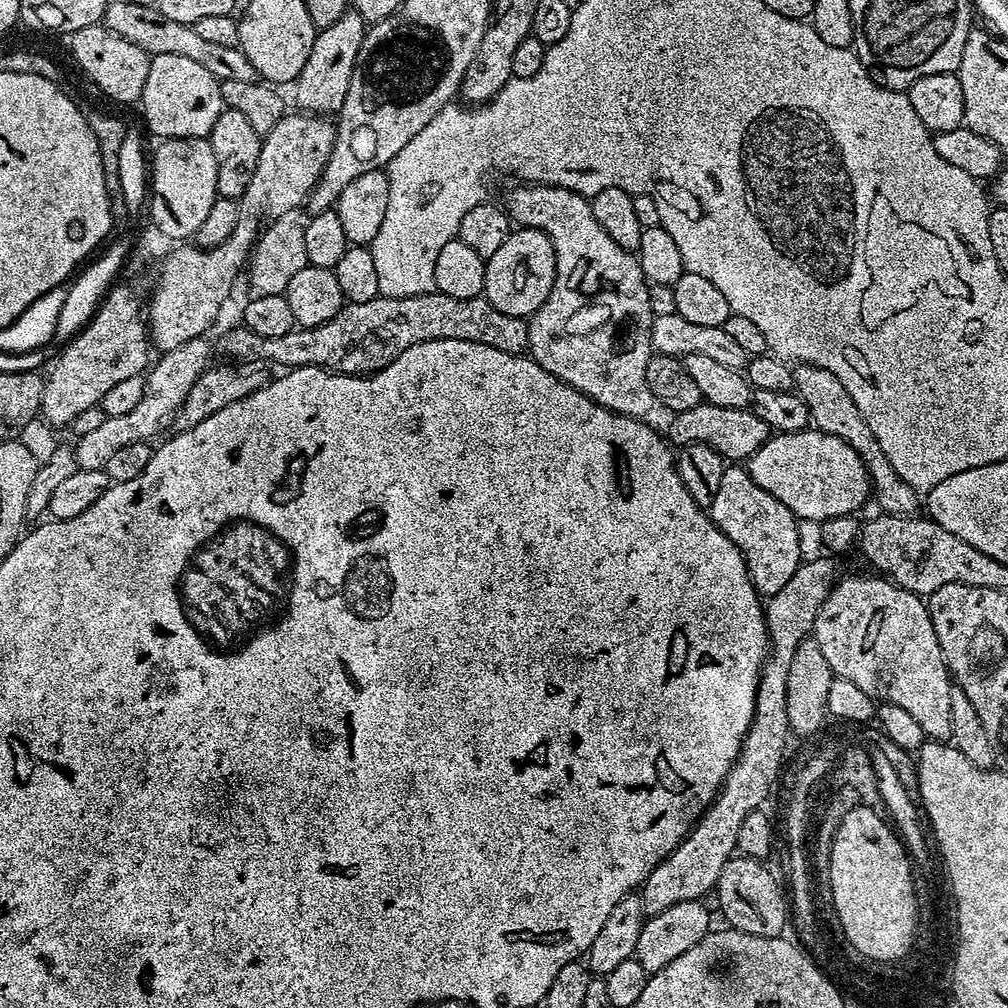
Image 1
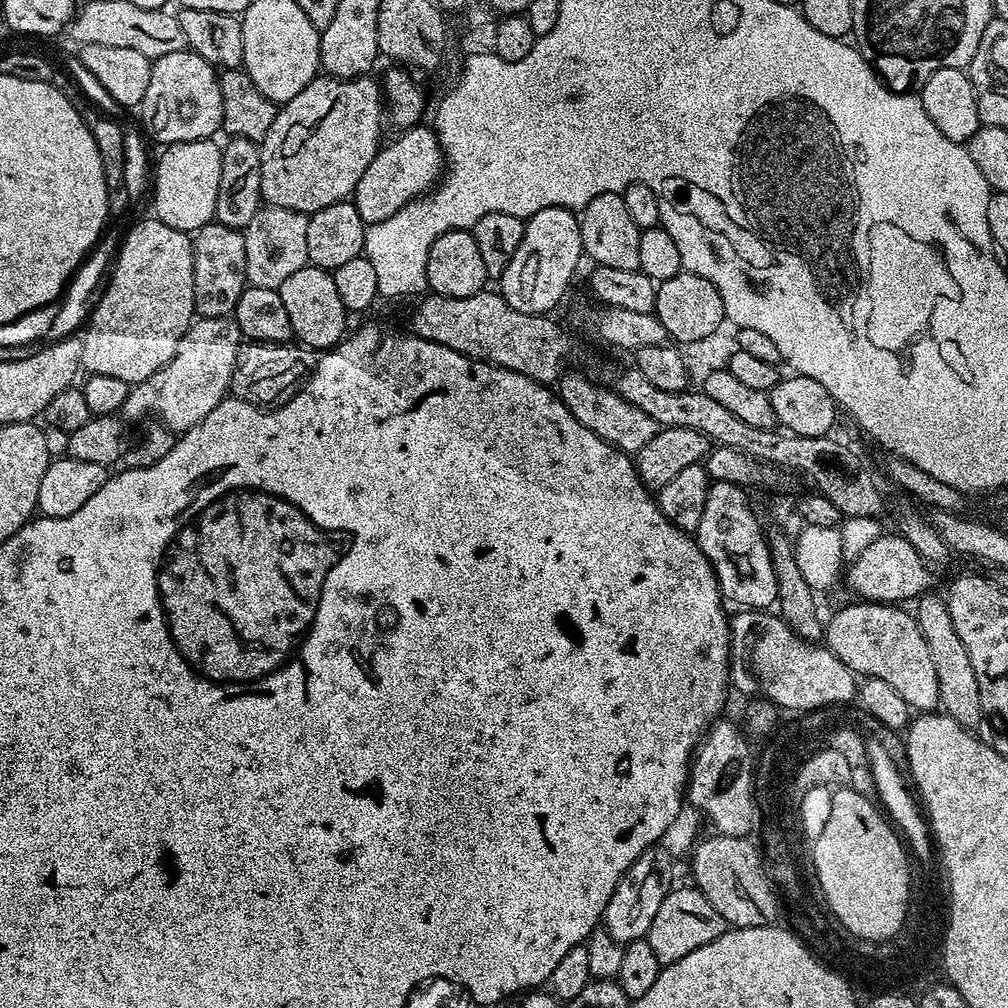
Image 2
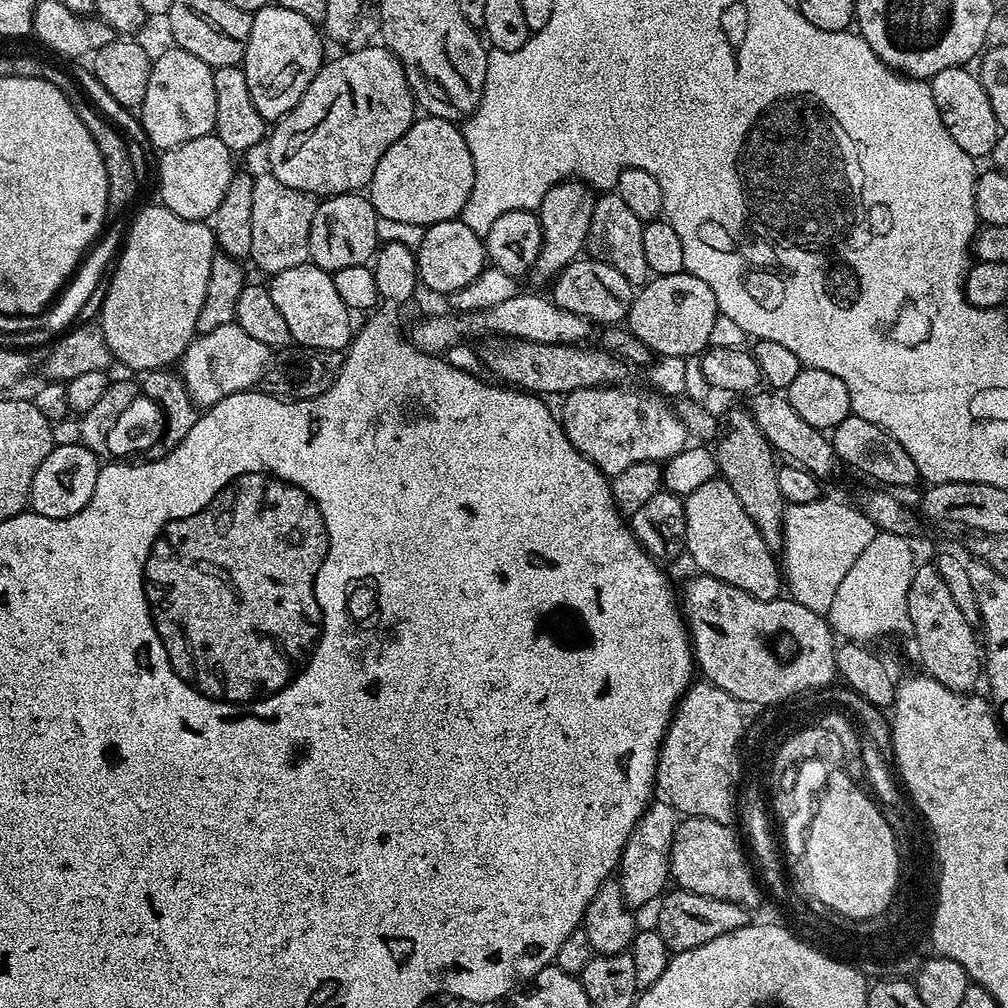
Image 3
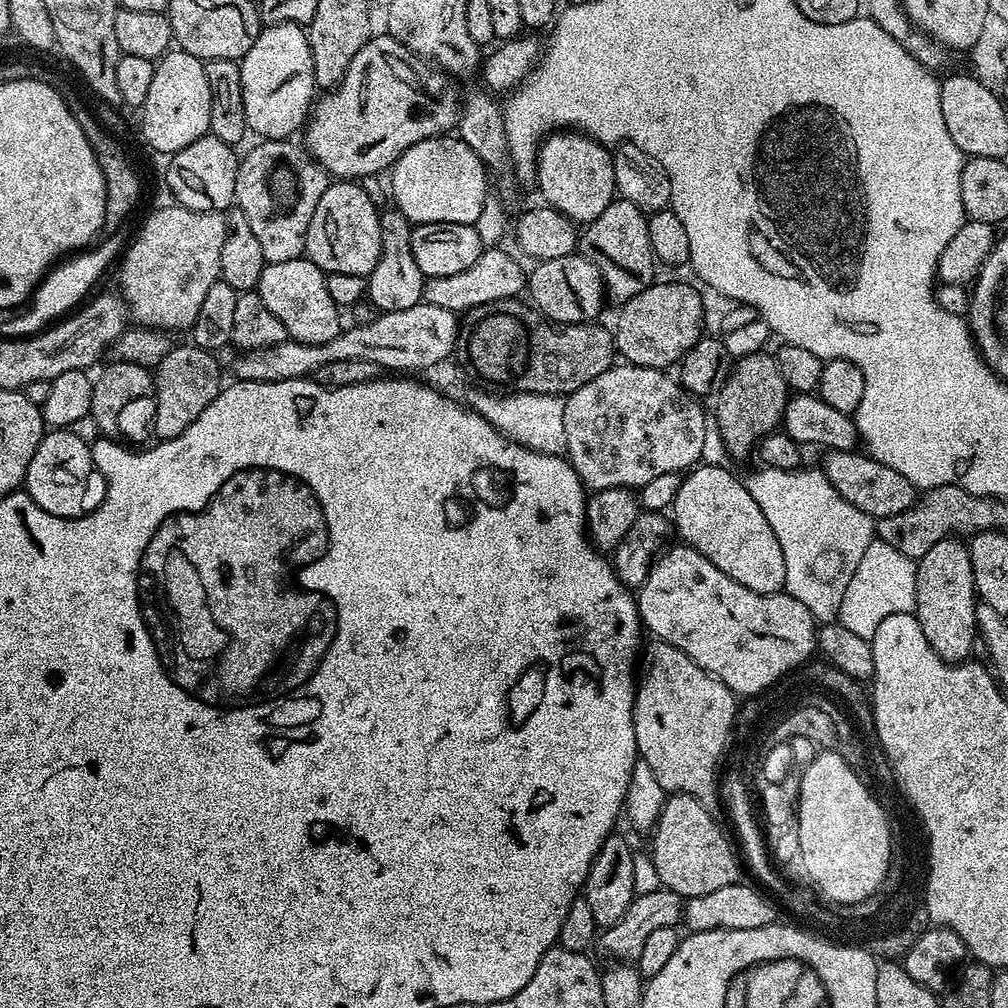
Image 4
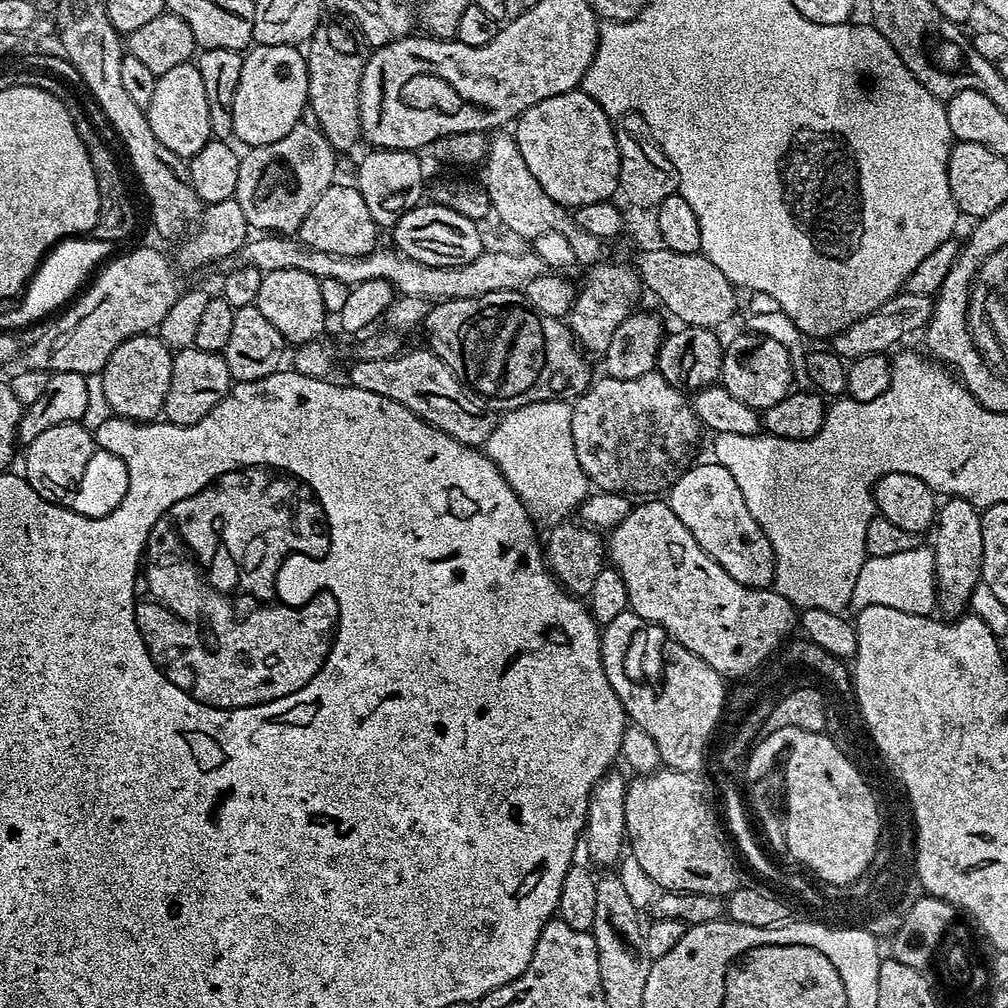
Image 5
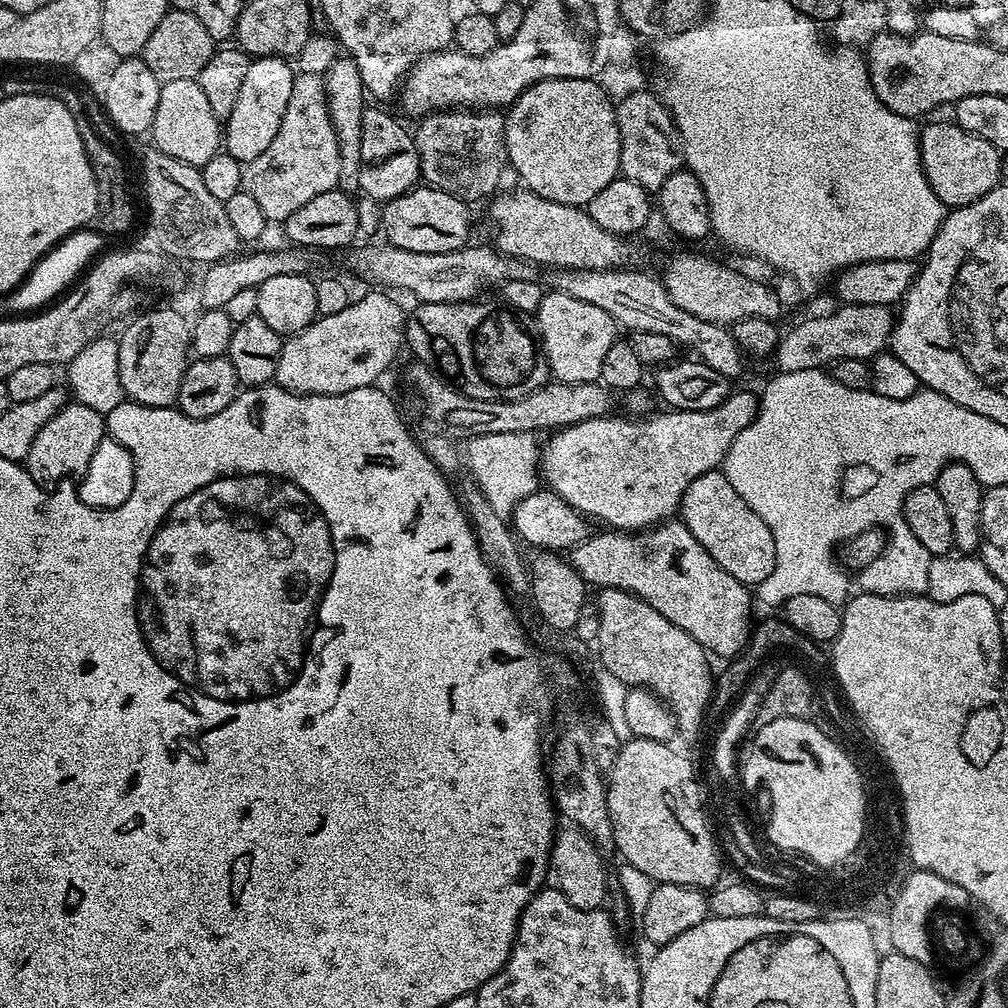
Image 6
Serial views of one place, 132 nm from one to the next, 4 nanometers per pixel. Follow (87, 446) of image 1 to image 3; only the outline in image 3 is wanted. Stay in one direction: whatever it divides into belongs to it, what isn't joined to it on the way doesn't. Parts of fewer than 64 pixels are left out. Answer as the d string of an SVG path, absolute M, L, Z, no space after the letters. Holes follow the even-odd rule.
M233 322L197 335L180 357L178 371L192 401L198 406L211 406L222 402L222 398L230 398L230 394L255 389L269 371L272 356L273 349L258 342L258 338L250 338L240 324Z

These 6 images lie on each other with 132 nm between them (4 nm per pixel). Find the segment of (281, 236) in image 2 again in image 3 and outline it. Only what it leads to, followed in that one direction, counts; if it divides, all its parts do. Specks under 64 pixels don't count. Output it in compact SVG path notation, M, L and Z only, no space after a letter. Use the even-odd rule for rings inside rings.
M257 175L254 179L254 218L252 219L254 242L252 243L251 263L256 263L262 271L268 272L267 274L275 274L282 270L290 270L290 266L309 263L310 222L314 222L317 203L317 197L286 186L276 176Z

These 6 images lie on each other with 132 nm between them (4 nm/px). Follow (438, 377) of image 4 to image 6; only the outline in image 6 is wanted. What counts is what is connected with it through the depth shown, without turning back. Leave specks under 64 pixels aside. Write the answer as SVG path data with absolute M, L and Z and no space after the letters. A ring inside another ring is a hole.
M519 432L518 434L482 434L473 436L467 441L466 448L466 468L469 468L471 479L476 481L476 485L486 494L486 502L494 506L494 514L508 518L516 508L522 498L534 494L542 484L542 444L533 433Z

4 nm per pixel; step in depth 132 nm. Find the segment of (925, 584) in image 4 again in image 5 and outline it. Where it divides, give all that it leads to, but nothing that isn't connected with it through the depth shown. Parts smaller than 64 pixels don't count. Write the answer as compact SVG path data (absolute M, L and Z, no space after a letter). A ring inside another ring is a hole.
M960 496L945 499L938 508L938 519L934 524L936 544L936 591L938 608L945 617L955 618L969 607L972 592L981 583L982 566L982 522L981 509Z

